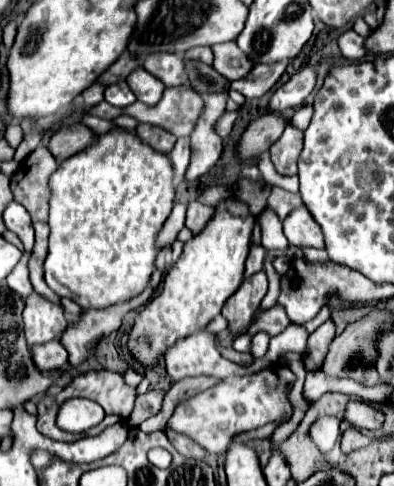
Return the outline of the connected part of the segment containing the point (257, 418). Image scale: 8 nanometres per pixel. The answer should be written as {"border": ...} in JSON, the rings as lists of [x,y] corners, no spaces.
{"border":[[[279,366],[278,369],[284,371],[284,376],[280,376],[280,372],[276,372],[276,368],[266,368],[252,376],[226,378],[224,382],[220,382],[188,400],[182,400],[176,406],[172,418],[168,420],[166,426],[174,432],[186,434],[196,444],[200,444],[208,454],[222,456],[226,446],[230,444],[232,436],[256,430],[268,422],[278,420],[280,416],[284,416],[292,410],[292,406],[288,402],[288,390],[294,382],[294,374],[287,367]]]}

